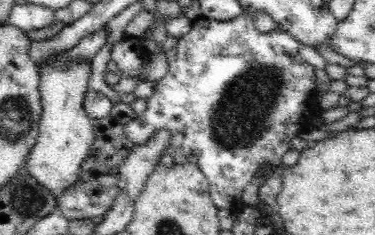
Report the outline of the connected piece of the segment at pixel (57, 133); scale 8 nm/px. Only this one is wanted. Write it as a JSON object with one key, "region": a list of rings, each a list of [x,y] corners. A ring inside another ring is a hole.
{"region":[[[71,49],[53,52],[38,63],[41,95],[39,132],[23,164],[28,174],[57,198],[65,188],[69,188],[69,184],[75,184],[81,160],[85,158],[85,152],[89,151],[89,146],[94,140],[92,118],[89,118],[84,107],[84,98],[89,90],[87,86],[91,76],[91,59],[70,60],[68,52]],[[57,61],[63,61],[63,64],[57,64]]]}

